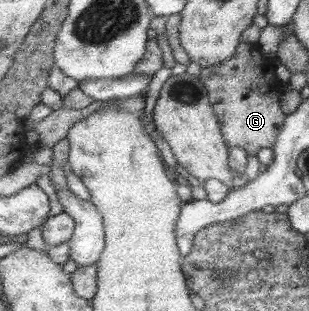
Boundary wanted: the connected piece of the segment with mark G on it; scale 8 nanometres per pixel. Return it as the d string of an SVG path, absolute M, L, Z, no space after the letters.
M241 42L237 47L235 57L223 61L220 64L201 69L200 80L208 89L213 109L220 118L221 129L224 130L225 142L229 147L239 147L248 155L257 155L261 149L273 149L277 143L279 134L284 128L286 115L281 107L281 95L284 85L275 77L275 64L272 57L264 54L257 44Z

